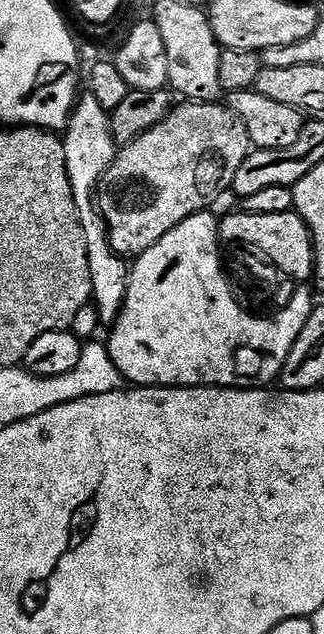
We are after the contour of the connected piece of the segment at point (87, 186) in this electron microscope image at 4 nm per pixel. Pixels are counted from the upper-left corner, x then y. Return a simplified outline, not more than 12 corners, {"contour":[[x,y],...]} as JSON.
{"contour":[[81,93],[62,137],[86,236],[92,302],[111,324],[130,266],[112,253],[98,191],[118,153],[109,111]]}

